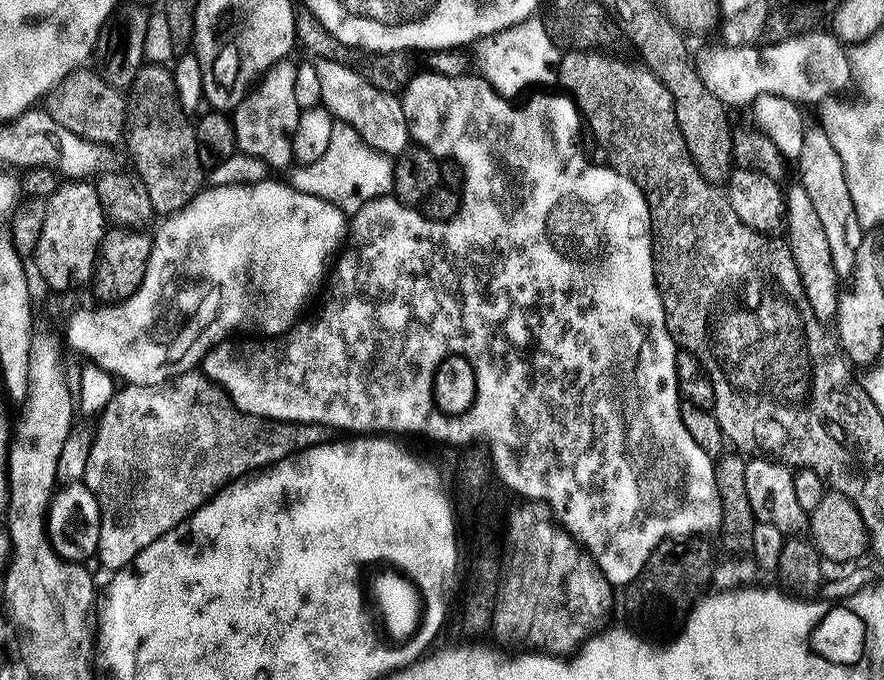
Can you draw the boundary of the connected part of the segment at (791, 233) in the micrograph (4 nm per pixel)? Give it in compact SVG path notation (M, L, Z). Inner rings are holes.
M804 187L788 188L786 197L788 205L786 235L788 234L788 244L792 247L790 258L796 263L802 286L805 287L806 297L814 308L814 314L823 324L832 326L836 318L838 319L841 315L842 283L836 272L834 254L830 250L830 241L826 238L826 229L814 208L814 202L810 200Z

